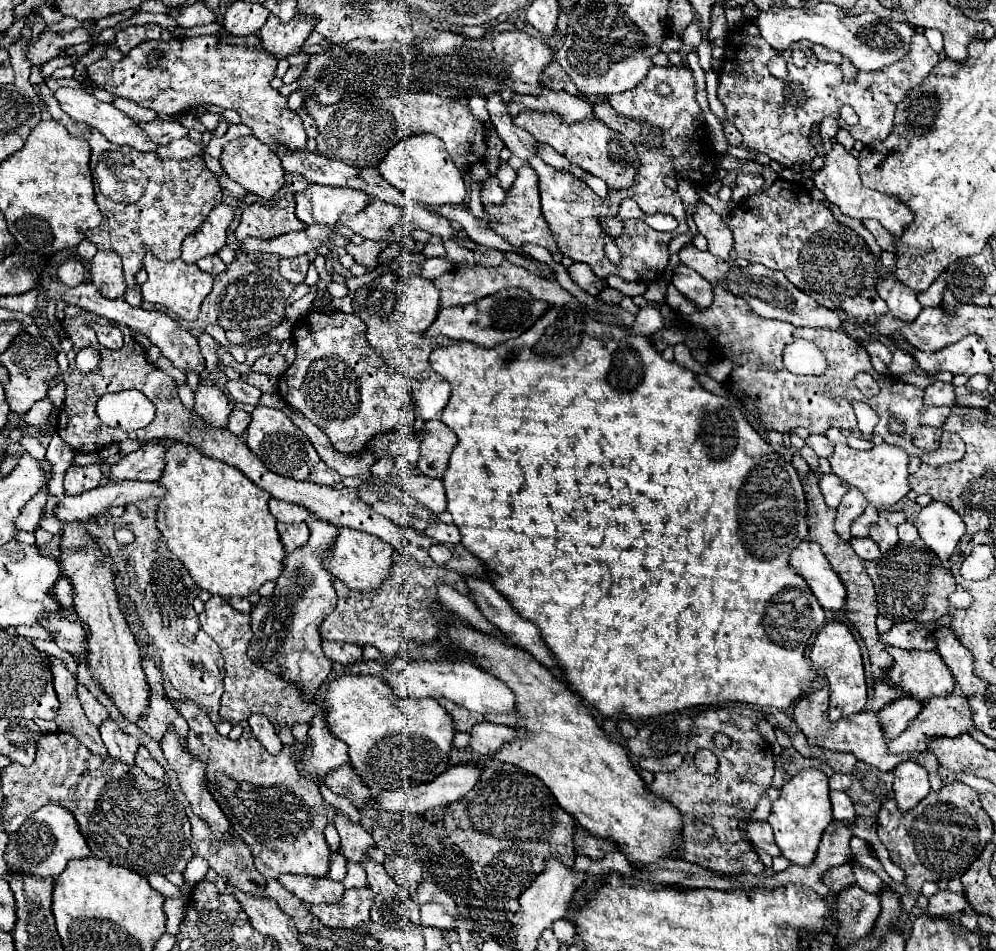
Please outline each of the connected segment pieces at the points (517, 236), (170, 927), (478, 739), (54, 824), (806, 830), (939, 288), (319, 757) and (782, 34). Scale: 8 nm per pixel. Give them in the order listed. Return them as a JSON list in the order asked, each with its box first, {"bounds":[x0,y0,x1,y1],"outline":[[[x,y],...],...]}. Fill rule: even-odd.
[{"bounds":[485,167,559,251],"outline":[[[521,167],[517,171],[517,179],[513,185],[513,192],[507,193],[505,201],[497,207],[485,207],[487,213],[497,215],[499,223],[489,223],[491,229],[495,229],[501,237],[505,237],[507,241],[511,241],[515,247],[521,247],[521,243],[535,243],[541,247],[547,247],[549,251],[559,251],[553,239],[553,233],[547,225],[547,221],[541,215],[539,209],[539,189],[537,189],[537,175],[531,167]]]},{"bounds":[165,897,185,933],"outline":[[[177,897],[165,899],[165,913],[167,913],[167,931],[169,933],[177,933],[179,931],[179,923],[181,923],[181,915],[185,913],[185,899]]]},{"bounds":[469,721,517,755],"outline":[[[483,721],[483,723],[477,723],[469,735],[471,735],[469,747],[479,755],[489,755],[489,753],[499,751],[505,741],[515,739],[517,731],[513,727]]]},{"bounds":[5,803,91,877],"outline":[[[49,803],[41,809],[37,809],[33,815],[29,815],[23,825],[9,835],[7,851],[5,851],[5,863],[9,867],[9,873],[17,875],[35,875],[35,877],[57,877],[67,861],[71,859],[83,859],[89,857],[91,849],[87,847],[85,837],[79,833],[75,817],[61,805]]]},{"bounds":[767,767,833,865],"outline":[[[813,767],[801,769],[795,777],[791,777],[781,787],[779,797],[771,807],[771,815],[767,821],[773,827],[775,843],[781,849],[783,857],[795,865],[811,865],[813,863],[821,835],[827,829],[827,825],[833,821],[827,781],[829,781],[827,775],[819,769],[813,769]]]},{"bounds":[917,277,945,307],"outline":[[[937,277],[937,281],[933,281],[933,285],[931,285],[927,291],[919,293],[917,299],[919,299],[919,303],[921,303],[923,307],[937,307],[937,305],[941,303],[943,291],[945,291],[945,281],[943,281],[941,277]]]},{"bounds":[303,711,349,779],"outline":[[[319,711],[311,719],[307,747],[303,751],[303,771],[315,779],[323,779],[333,769],[349,761],[349,753],[343,741],[333,737],[325,725],[325,713]]]},{"bounds":[753,3,915,71],"outline":[[[819,3],[815,7],[779,7],[771,5],[769,11],[759,13],[753,23],[759,27],[761,37],[775,49],[783,51],[789,43],[797,43],[807,39],[811,43],[819,43],[827,49],[833,49],[847,57],[859,71],[877,71],[887,65],[899,61],[905,53],[909,53],[909,45],[913,39],[915,27],[899,21],[883,21],[875,13],[861,15],[845,15],[833,3]]]}]

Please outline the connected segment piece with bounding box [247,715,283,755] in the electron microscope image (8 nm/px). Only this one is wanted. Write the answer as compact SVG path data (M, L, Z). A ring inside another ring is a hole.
M251 715L251 717L247 719L247 723L249 723L251 731L255 733L255 737L263 743L263 747L265 747L269 753L275 755L275 753L281 751L283 743L281 743L281 739L277 737L271 721L269 721L265 715Z

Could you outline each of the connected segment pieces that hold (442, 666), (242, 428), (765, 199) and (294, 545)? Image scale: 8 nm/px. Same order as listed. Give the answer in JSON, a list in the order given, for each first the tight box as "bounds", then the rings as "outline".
[{"bounds":[381,657,515,713],"outline":[[[395,657],[385,663],[385,671],[381,673],[383,681],[389,683],[393,693],[401,699],[449,699],[469,711],[475,713],[513,713],[515,695],[513,691],[499,681],[497,677],[485,673],[481,667],[471,661],[411,661],[407,657]]]},{"bounds":[227,409,251,435],"outline":[[[233,409],[231,415],[229,415],[227,429],[229,429],[231,433],[235,433],[235,435],[243,435],[243,433],[247,431],[249,423],[251,423],[251,415],[249,415],[247,411],[243,411],[243,409]]]},{"bounds":[729,179,889,325],"outline":[[[777,179],[767,191],[747,197],[737,203],[729,215],[729,229],[733,233],[735,245],[731,249],[731,259],[745,259],[749,263],[763,263],[769,269],[781,271],[797,289],[807,293],[817,301],[817,305],[833,311],[845,311],[849,317],[859,319],[865,325],[875,325],[877,317],[889,313],[885,301],[877,295],[877,269],[875,257],[869,253],[865,241],[849,227],[835,221],[825,203],[817,203],[809,191],[797,183]]]},{"bounds":[277,523,309,551],"outline":[[[277,523],[277,533],[279,533],[279,539],[287,551],[303,547],[309,537],[309,529],[305,523],[297,523],[297,525]]]}]

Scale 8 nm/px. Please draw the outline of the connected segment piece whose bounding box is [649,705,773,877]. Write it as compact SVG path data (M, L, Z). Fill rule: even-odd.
M747 705L703 711L694 718L687 743L688 754L683 765L665 777L655 775L655 785L649 785L649 791L653 795L657 795L663 801L669 801L675 809L681 811L681 859L701 865L713 871L715 875L759 875L765 869L757 851L739 829L739 825L751 815L761 795L767 787L771 787L773 781L773 751L771 745L757 731L757 723L761 719L763 713ZM717 733L725 733L733 745L729 745L727 749L717 749L713 745L713 735ZM699 749L709 749L717 755L719 767L715 775L703 775L695 767L693 757ZM659 781L661 785L657 785Z

